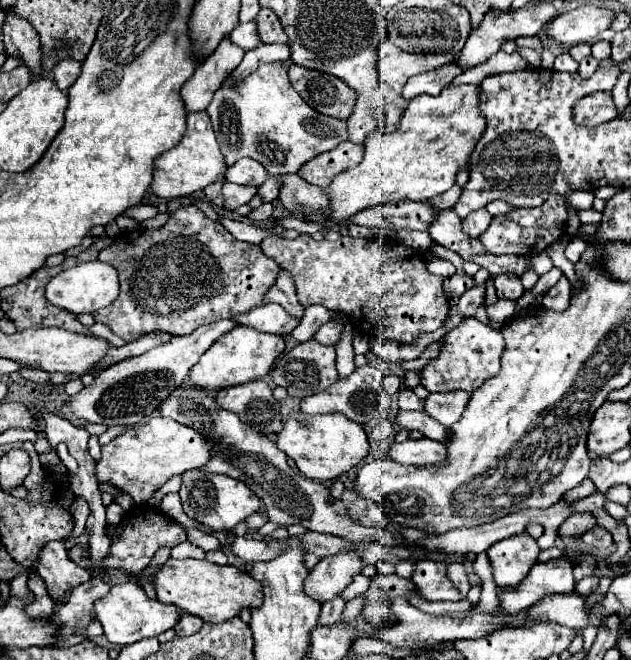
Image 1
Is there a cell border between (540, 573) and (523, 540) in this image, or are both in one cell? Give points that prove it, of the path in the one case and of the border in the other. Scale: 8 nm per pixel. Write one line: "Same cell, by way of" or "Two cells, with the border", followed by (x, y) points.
Two cells, with the border (499, 592), (517, 589), (520, 583), (527, 577), (530, 569), (538, 562)

